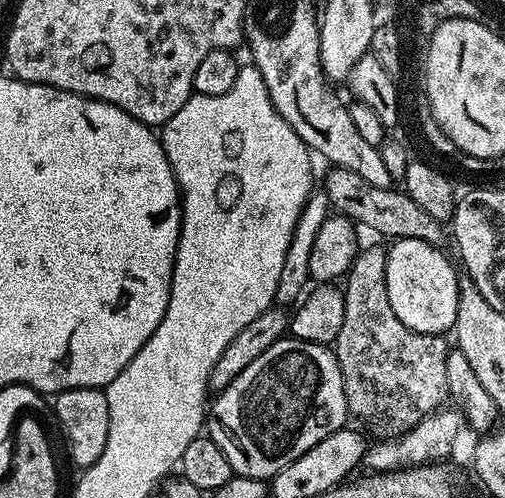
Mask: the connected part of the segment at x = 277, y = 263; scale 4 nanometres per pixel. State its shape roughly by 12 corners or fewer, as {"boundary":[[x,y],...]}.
{"boundary":[[260,70],[161,129],[168,310],[104,389],[157,480],[212,366],[275,303],[311,149]]}

